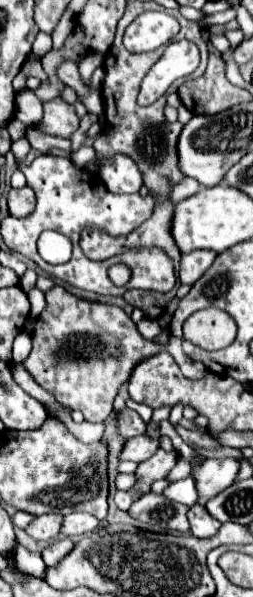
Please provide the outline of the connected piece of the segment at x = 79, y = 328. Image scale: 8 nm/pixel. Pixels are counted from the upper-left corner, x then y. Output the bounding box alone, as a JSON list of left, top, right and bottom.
[22,286,206,422]

